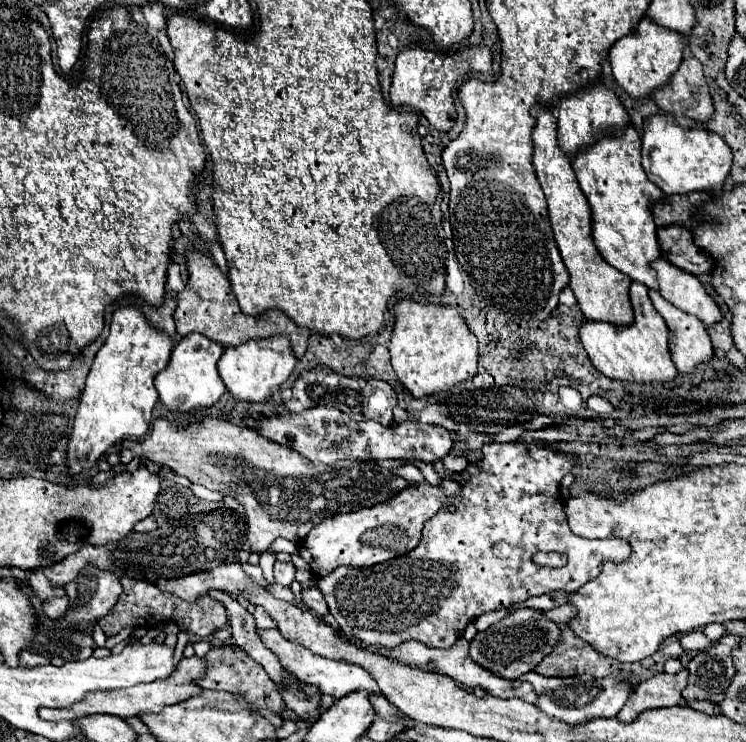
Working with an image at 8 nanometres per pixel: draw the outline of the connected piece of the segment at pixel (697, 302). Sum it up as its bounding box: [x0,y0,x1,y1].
[652,257,722,325]

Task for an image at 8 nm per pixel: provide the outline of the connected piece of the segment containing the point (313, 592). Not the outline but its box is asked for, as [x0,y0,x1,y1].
[302,587,334,623]

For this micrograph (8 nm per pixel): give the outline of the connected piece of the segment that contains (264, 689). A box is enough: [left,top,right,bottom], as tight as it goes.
[196,645,288,713]

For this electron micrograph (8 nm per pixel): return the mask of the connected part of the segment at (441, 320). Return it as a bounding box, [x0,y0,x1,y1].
[388,299,476,397]

